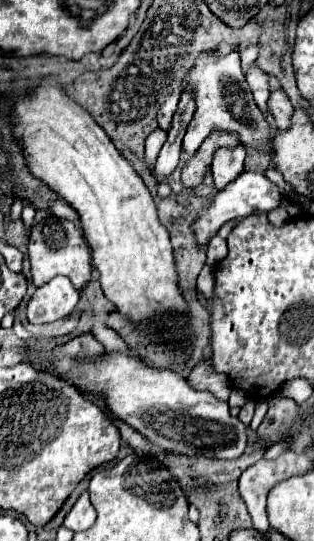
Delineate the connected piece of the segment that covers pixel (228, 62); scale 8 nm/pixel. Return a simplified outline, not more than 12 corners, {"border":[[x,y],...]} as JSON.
{"border":[[201,51],[185,73],[197,113],[183,139],[193,155],[213,127],[271,153],[237,51]]}

